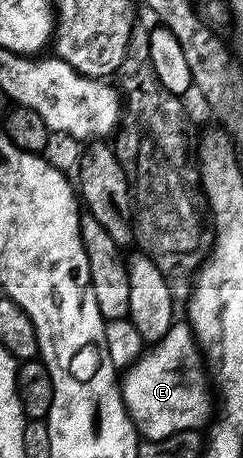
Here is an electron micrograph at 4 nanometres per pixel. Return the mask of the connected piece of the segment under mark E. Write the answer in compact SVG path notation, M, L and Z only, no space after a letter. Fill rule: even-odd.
M176 320L165 339L154 342L131 364L131 368L122 374L121 388L127 413L146 440L160 441L178 433L199 431L204 428L203 424L206 426L212 420L209 370L195 341L195 332L186 320Z

